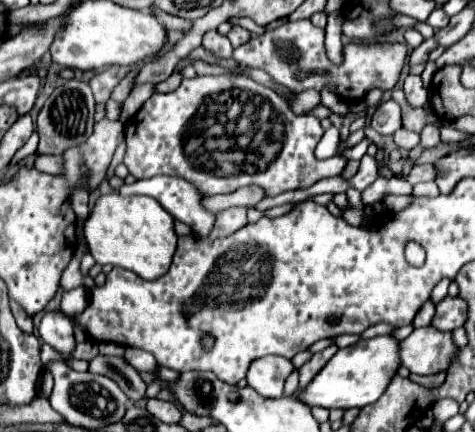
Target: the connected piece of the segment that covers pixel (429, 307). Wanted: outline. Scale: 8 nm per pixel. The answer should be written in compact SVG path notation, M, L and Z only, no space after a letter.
M426 301L426 305L418 311L418 315L414 317L414 327L424 327L424 325L430 325L432 323L432 317L434 317L434 305L430 301Z

